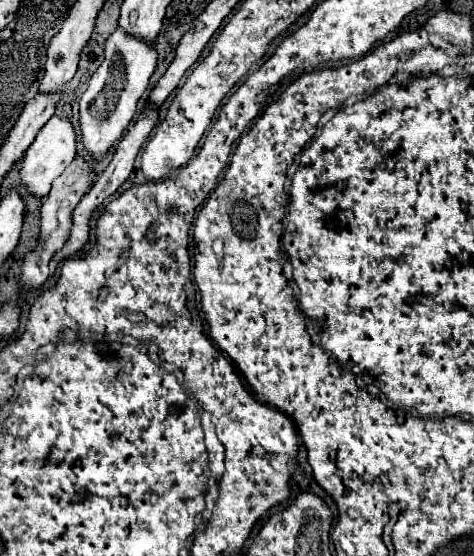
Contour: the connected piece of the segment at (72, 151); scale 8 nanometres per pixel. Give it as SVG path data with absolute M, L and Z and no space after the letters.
M52 117L36 135L34 143L28 147L24 163L22 163L22 171L20 177L22 181L28 185L28 189L36 195L36 197L46 197L50 191L50 185L56 177L62 175L62 171L72 163L72 159L76 157L76 145L78 145L78 135L74 125L64 119L64 117Z

